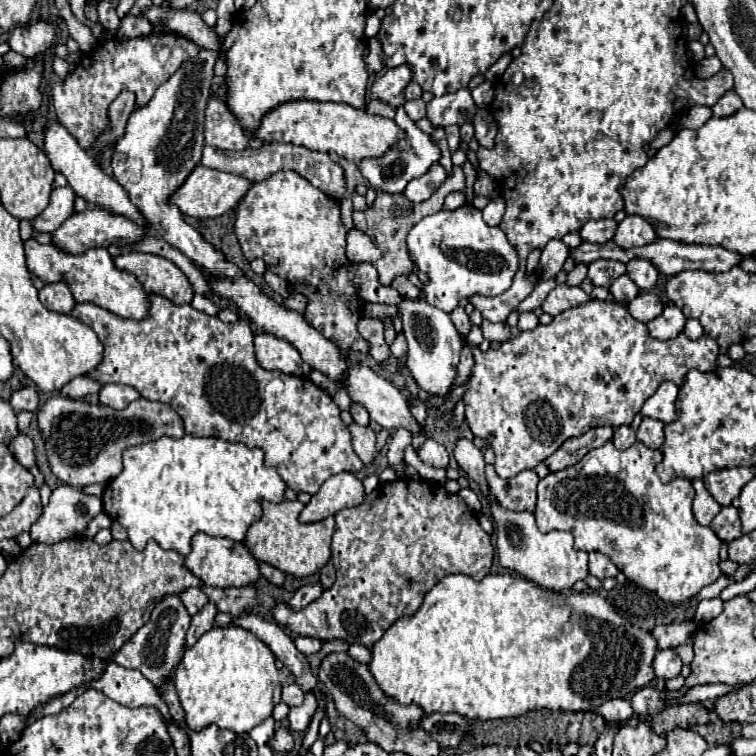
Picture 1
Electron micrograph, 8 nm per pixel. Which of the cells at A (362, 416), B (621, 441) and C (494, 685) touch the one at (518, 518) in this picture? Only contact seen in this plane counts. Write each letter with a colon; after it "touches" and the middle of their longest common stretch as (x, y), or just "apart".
A: apart
B: apart
C: touches (537, 583)

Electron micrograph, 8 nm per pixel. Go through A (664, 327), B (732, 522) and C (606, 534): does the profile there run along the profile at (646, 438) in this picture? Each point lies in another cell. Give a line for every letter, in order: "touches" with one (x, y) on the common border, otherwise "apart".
A: apart
B: apart
C: touches (647, 445)

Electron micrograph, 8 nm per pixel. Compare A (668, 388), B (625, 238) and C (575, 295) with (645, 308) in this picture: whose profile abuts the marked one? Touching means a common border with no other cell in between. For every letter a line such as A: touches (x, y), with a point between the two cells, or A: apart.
A: apart
B: apart
C: apart

